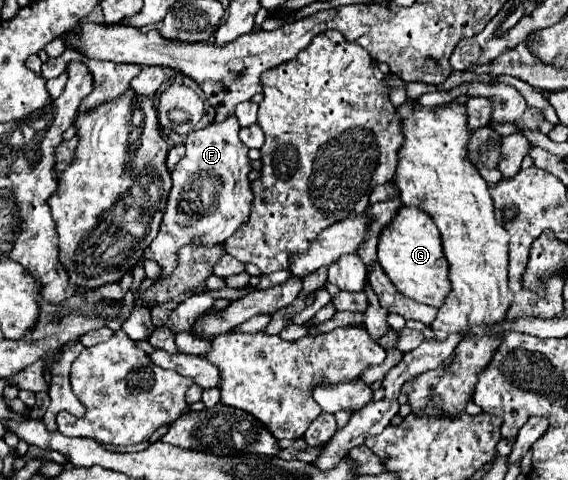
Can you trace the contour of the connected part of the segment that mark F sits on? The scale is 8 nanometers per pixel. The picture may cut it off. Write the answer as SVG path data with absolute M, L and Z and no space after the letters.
M228 116L222 122L212 122L202 130L188 134L184 146L184 158L172 170L172 192L168 196L164 220L154 242L144 250L138 266L146 260L158 264L158 280L170 276L178 266L178 250L182 246L214 246L228 240L246 220L252 206L250 192L250 160L248 148L238 138L240 124L236 116Z

